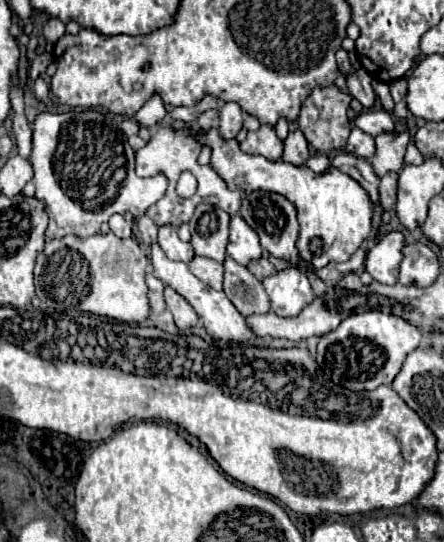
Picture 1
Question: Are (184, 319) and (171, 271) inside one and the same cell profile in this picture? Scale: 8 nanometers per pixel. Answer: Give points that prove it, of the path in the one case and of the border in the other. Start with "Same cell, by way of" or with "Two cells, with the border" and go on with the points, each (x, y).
Two cells, with the border (165, 286), (170, 286), (170, 288), (173, 288), (188, 301), (188, 304), (194, 308), (195, 313), (198, 315), (199, 322)

